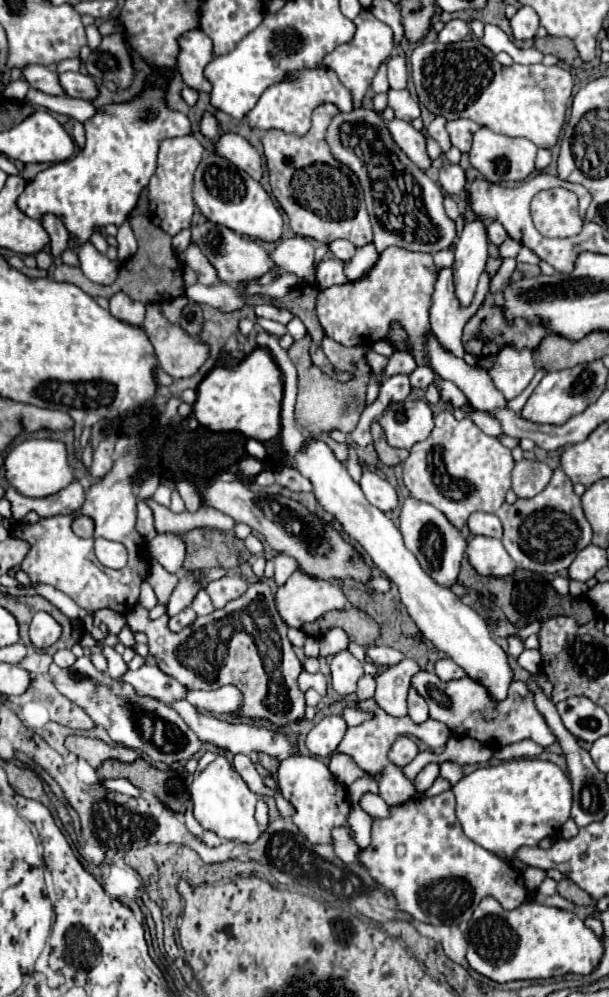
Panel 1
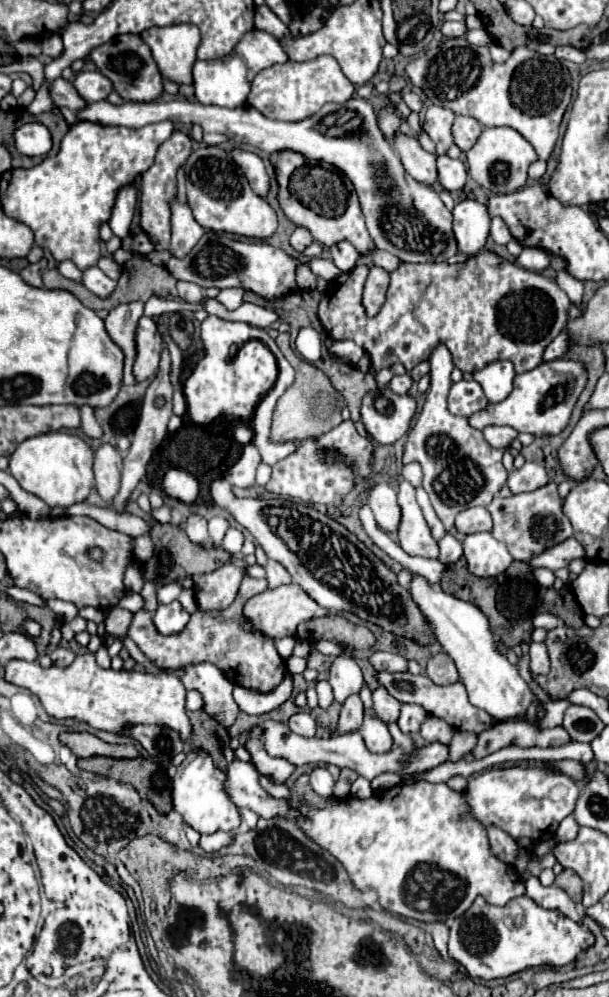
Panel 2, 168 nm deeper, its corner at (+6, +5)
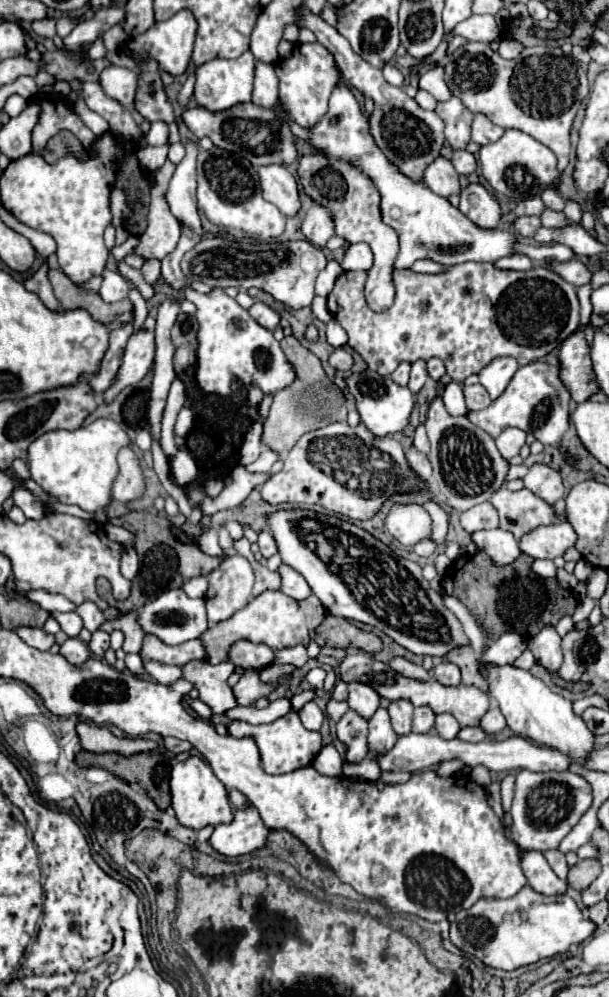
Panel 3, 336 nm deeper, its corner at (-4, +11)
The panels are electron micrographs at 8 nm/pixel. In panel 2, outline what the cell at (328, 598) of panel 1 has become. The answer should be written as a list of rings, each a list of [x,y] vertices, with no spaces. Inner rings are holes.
[[[290,583],[290,585],[280,585],[276,589],[266,589],[258,595],[254,595],[248,603],[246,603],[246,617],[252,619],[252,625],[258,631],[264,631],[266,635],[278,639],[284,635],[296,635],[296,625],[302,621],[308,621],[312,617],[322,617],[328,615],[330,611],[320,607],[298,583]]]

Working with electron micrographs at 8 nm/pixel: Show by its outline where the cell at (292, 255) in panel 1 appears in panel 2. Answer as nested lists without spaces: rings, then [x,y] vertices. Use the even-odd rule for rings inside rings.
[[[296,227],[296,231],[290,235],[290,245],[292,245],[294,251],[298,251],[298,253],[302,253],[310,243],[312,243],[312,235],[310,235],[308,229]]]

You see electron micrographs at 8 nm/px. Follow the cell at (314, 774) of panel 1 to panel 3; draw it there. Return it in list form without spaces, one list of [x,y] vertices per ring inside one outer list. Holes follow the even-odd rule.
[[[286,713],[284,717],[268,723],[268,725],[250,725],[244,721],[230,721],[228,723],[228,735],[232,737],[252,737],[260,749],[260,759],[264,765],[264,771],[282,775],[296,771],[300,767],[306,767],[312,763],[312,759],[318,755],[322,749],[322,737],[318,731],[308,731],[298,713]]]

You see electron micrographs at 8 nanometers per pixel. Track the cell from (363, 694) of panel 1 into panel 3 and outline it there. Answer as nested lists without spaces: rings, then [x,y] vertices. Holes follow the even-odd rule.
[[[348,711],[336,725],[336,737],[346,745],[346,759],[350,763],[358,763],[366,757],[366,735],[368,735],[368,721],[360,719],[356,711]]]

